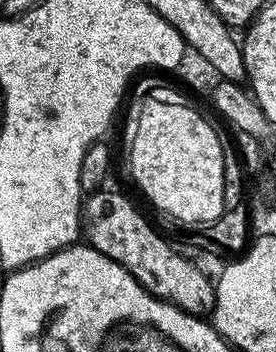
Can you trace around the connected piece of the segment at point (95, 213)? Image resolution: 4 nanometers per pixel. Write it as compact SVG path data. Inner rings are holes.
M93 190L84 197L81 205L81 223L83 236L90 248L99 250L99 254L107 254L119 266L123 266L134 278L142 284L148 292L159 300L167 300L184 312L192 316L204 317L212 313L215 299L215 284L204 276L203 271L176 247L174 249L151 225L145 221L145 216L121 192L105 192L106 190Z

